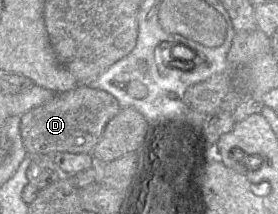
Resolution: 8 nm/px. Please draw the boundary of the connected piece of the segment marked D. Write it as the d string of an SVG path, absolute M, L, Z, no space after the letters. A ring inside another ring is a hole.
M78 85L71 91L56 93L48 102L20 116L20 132L26 154L91 154L106 125L120 110L119 102L114 96L89 86Z

